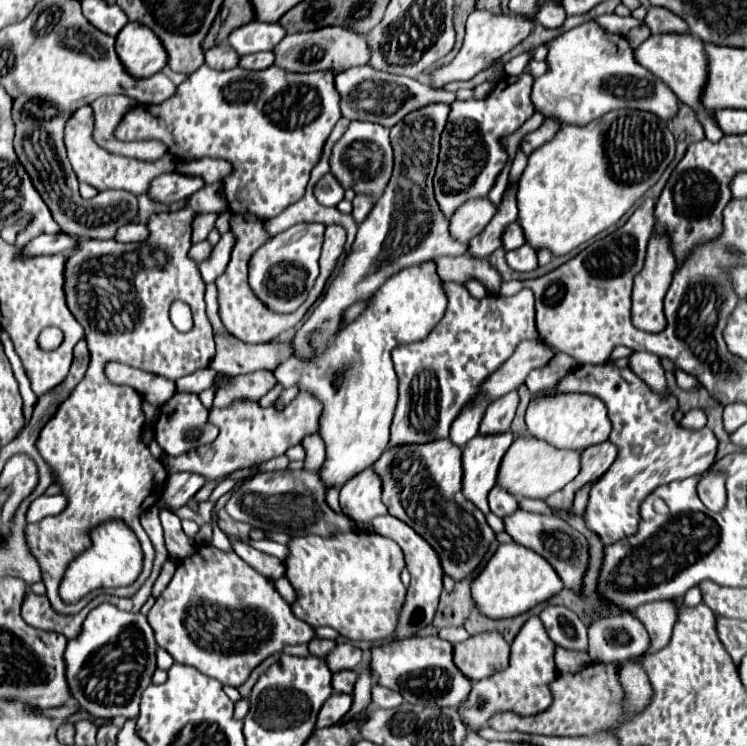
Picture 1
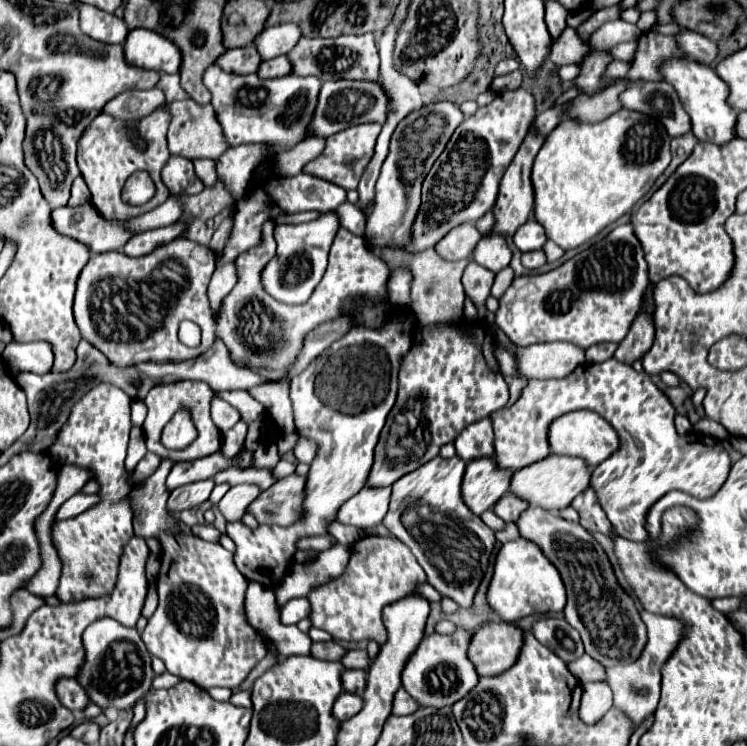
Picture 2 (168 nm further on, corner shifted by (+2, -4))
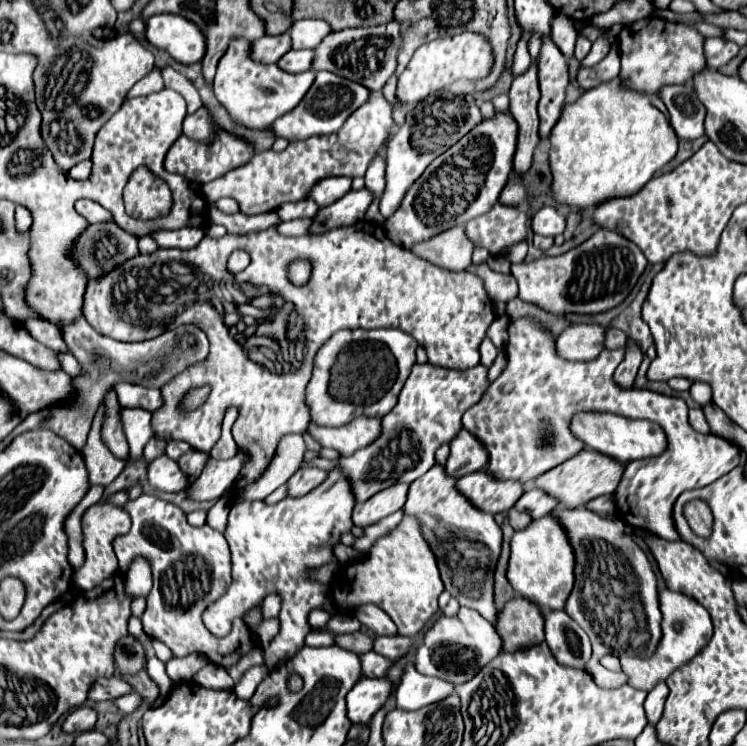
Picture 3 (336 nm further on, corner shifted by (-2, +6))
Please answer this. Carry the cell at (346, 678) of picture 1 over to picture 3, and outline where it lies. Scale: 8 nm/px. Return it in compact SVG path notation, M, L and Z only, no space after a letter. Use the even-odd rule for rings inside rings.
M367 652L361 654L361 664L363 664L363 674L369 678L383 678L387 676L387 668L391 668L391 660L385 656L379 656L377 652Z

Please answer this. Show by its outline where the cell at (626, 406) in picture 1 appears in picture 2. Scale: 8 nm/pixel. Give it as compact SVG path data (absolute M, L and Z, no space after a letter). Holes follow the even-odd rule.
M615 358L583 366L583 370L573 370L565 378L529 380L513 406L491 414L497 464L515 472L549 456L549 424L557 416L567 414L567 410L581 408L601 414L619 434L619 450L599 464L591 478L597 500L613 526L613 536L643 542L647 540L645 514L663 494L681 490L695 498L709 498L719 492L719 486L727 480L731 460L723 444L701 432L675 432L675 408L669 398L653 384L647 372L637 372ZM623 382L625 386L621 386Z

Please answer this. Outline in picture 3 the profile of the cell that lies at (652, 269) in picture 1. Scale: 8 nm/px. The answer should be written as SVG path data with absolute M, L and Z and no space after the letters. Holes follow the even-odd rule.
M628 340L625 358L614 372L615 384L619 384L621 388L631 388L641 364L641 358L643 358L641 350L631 340Z

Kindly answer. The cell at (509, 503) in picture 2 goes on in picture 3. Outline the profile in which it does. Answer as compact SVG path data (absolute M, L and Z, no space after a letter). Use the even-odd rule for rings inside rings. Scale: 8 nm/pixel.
M533 488L529 492L525 492L519 502L515 504L515 508L519 512L527 512L531 514L533 518L543 518L543 516L549 516L551 512L555 512L559 506L559 500L555 500L553 496L549 496L547 492L539 490L539 488Z

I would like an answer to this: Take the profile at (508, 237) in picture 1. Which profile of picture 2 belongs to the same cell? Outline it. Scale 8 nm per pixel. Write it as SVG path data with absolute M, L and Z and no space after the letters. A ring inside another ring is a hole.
M529 220L525 222L513 236L513 242L515 246L521 250L521 252L531 252L531 250L541 250L541 246L545 244L545 232L543 228L535 222L535 220Z

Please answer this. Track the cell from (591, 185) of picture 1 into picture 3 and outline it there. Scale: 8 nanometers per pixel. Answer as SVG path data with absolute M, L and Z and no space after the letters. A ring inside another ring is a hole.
M621 76L587 90L577 102L567 104L549 136L551 172L555 200L577 210L595 208L603 200L615 196L631 196L639 192L653 176L677 154L677 134L669 124L669 112L659 94L641 94L627 88Z

